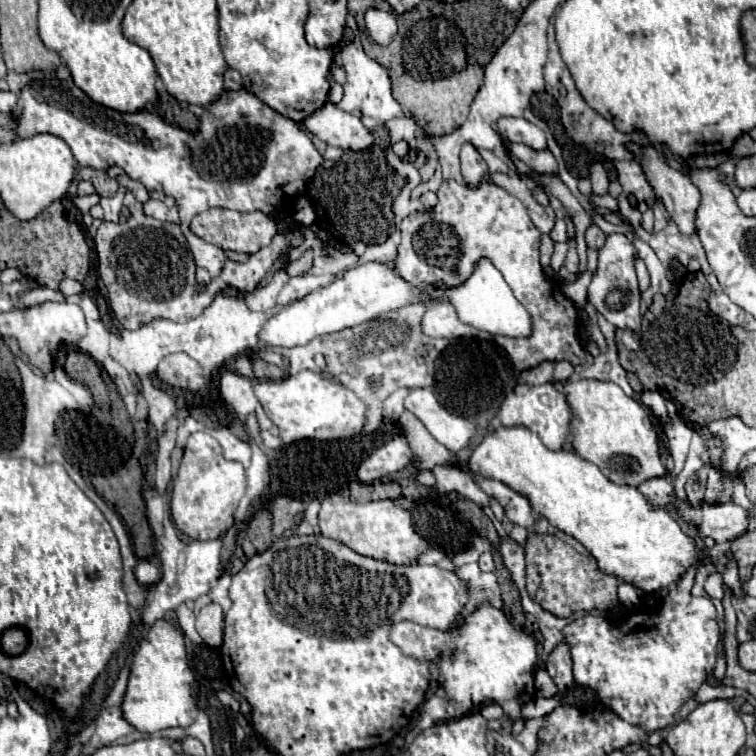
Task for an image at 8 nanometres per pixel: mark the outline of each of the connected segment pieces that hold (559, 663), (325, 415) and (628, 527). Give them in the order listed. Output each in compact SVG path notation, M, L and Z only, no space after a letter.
M558 644L548 662L546 662L546 670L550 672L552 680L556 682L560 692L566 692L568 688L574 688L574 678L572 678L572 668L570 668L570 656L568 656L568 646L562 648L562 644Z
M304 370L282 380L252 378L252 388L268 418L280 428L280 438L284 444L304 438L338 440L358 434L364 426L364 402L352 390L316 372Z
M498 428L492 434L486 434L486 438L476 446L476 450L470 456L470 470L474 474L480 472L484 478L502 480L504 484L510 484L516 492L522 492L524 496L530 496L530 502L534 504L534 510L540 516L546 516L552 526L558 530L574 536L580 544L586 546L586 550L598 560L598 566L606 574L618 576L622 582L630 582L636 588L644 592L654 592L658 588L666 588L680 580L680 576L694 564L702 564L704 552L702 548L682 532L678 522L662 508L650 508L648 500L630 486L618 486L598 470L592 462L580 458L578 454L566 452L566 450L548 450L540 438L530 432L528 428Z

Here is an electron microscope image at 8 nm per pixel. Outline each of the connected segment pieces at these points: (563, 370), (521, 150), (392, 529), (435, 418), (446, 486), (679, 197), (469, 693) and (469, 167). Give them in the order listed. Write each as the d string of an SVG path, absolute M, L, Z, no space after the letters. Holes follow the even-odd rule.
M566 360L556 362L556 366L554 366L554 382L564 382L564 380L568 380L572 372L574 372L574 366L572 366L570 362L566 362Z
M502 138L502 140L510 148L510 152L514 156L518 156L524 164L528 164L532 170L542 172L542 174L556 174L558 164L556 164L556 160L554 160L554 156L552 156L552 152L548 148L534 150L530 146L526 146L526 144L514 144L514 142L508 142L506 138Z
M332 494L322 502L318 512L318 528L322 536L340 540L362 556L390 564L414 564L418 556L430 548L430 544L414 530L410 512L389 499L360 504L352 502L348 494Z
M412 388L404 400L406 410L416 414L428 432L452 452L466 448L476 432L476 426L452 412L448 412L428 388Z
M434 466L434 478L440 493L462 494L480 506L488 506L486 492L472 480L470 472L460 470L458 466Z
M632 144L630 146L634 152L638 152L642 156L642 166L644 166L644 172L648 176L648 182L652 184L656 196L662 200L662 204L666 206L670 218L676 222L678 230L686 236L690 234L696 234L696 210L700 206L700 190L692 184L692 180L688 176L684 176L682 172L674 170L674 168L668 168L668 164L664 162L664 154L654 150L654 148L642 148L638 144Z
M490 604L478 606L478 610L464 620L460 630L438 632L414 622L398 622L390 628L390 640L406 654L436 662L448 698L448 714L452 718L464 716L490 702L502 706L504 714L514 720L520 716L522 706L534 700L536 642L532 636L512 626L502 610ZM438 654L442 654L440 660L436 660Z
M464 144L460 152L460 162L462 162L464 182L470 188L478 188L480 182L488 176L488 164L484 162L484 158L478 154L478 150L472 144Z

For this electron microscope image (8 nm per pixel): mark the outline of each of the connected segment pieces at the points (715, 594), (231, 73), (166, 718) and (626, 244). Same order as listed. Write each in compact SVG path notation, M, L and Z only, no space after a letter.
M710 574L708 580L706 580L706 592L710 598L718 598L722 600L724 598L724 590L722 590L722 576L720 574Z
M228 68L224 74L224 90L240 90L240 88L242 88L240 72L234 68Z
M156 620L134 652L128 688L122 700L124 720L142 734L154 734L172 726L188 726L194 722L196 706L192 698L192 682L194 674L188 666L182 632L166 620Z
M608 234L604 248L598 252L598 270L588 286L588 302L616 328L640 332L640 290L634 270L636 248L624 234Z

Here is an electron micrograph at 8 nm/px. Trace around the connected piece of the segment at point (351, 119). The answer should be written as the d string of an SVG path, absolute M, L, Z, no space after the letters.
M326 102L318 112L308 116L304 124L320 140L342 150L366 152L374 146L374 136L362 124L362 120L350 112L340 110L332 102Z

